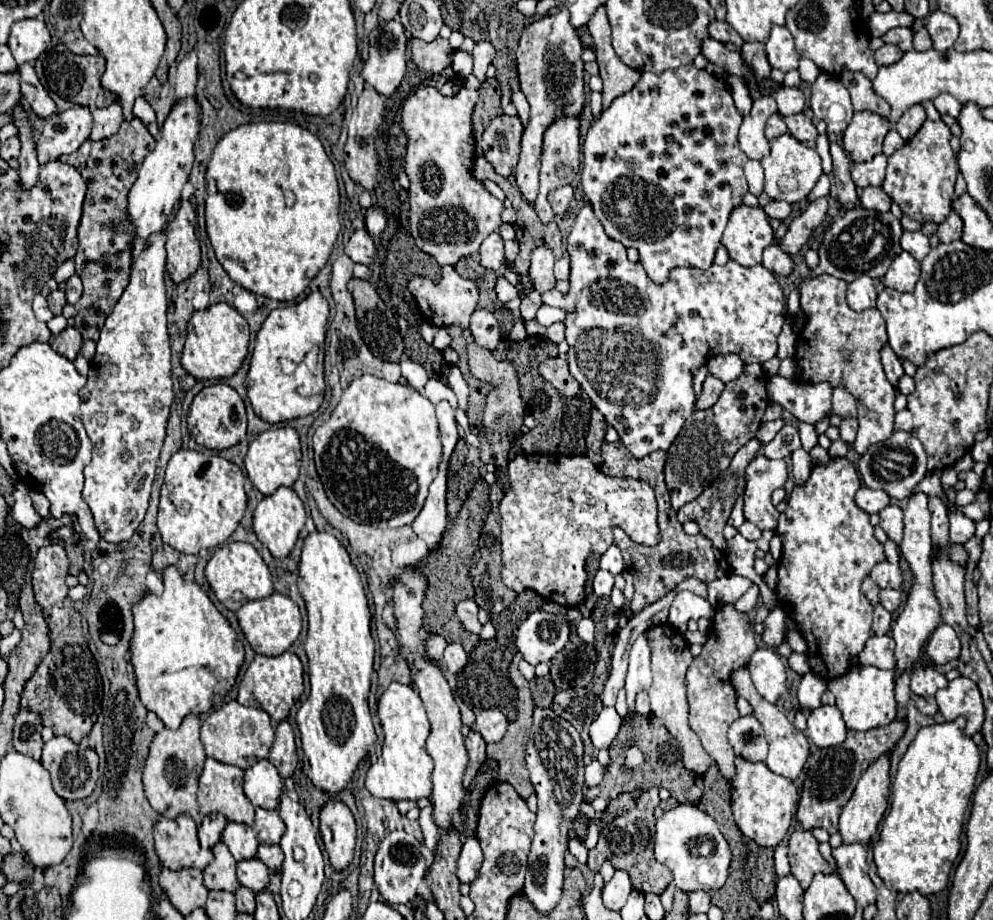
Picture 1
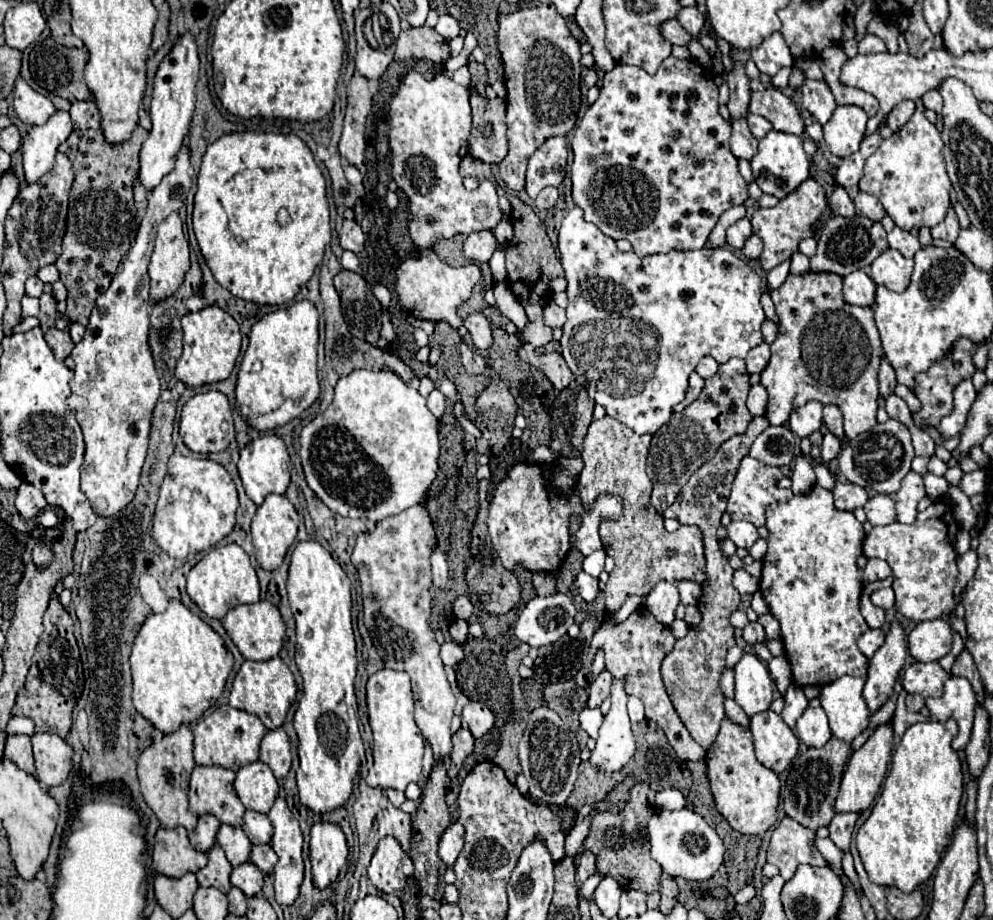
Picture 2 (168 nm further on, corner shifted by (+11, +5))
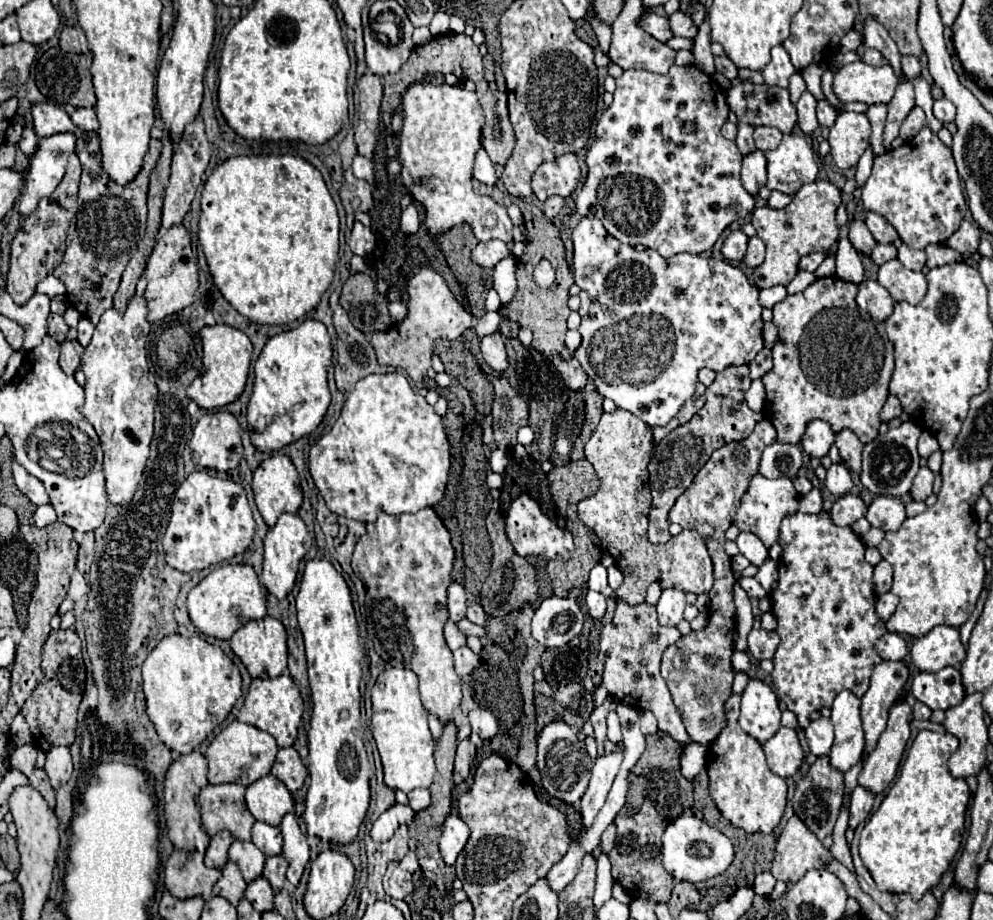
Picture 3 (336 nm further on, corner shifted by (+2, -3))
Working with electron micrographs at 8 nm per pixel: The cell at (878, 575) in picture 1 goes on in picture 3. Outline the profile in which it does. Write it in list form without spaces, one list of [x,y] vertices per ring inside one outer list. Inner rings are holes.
[[[882,560],[880,564],[874,566],[874,590],[876,594],[884,594],[888,592],[892,586],[892,566]]]

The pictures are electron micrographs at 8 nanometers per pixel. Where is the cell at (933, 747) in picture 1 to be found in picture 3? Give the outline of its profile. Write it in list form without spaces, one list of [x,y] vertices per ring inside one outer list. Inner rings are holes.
[[[920,730],[898,778],[880,808],[870,814],[860,834],[860,858],[878,890],[908,892],[914,900],[920,900],[924,892],[940,882],[960,850],[970,790],[966,780],[952,778],[948,770],[948,758],[956,748],[958,740],[952,734]]]

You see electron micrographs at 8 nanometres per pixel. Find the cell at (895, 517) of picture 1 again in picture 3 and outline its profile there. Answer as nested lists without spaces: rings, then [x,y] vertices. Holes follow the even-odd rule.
[[[876,496],[866,512],[866,520],[884,532],[898,530],[904,518],[906,518],[904,502],[894,496]]]

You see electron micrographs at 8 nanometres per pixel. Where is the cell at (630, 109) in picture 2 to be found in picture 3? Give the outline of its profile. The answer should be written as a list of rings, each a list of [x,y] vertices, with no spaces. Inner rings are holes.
[[[672,66],[668,74],[626,70],[616,80],[614,102],[598,120],[596,140],[588,146],[588,178],[576,196],[578,214],[600,218],[604,228],[620,242],[654,248],[664,258],[680,252],[700,254],[710,250],[734,220],[754,210],[754,198],[740,182],[742,154],[736,142],[720,134],[726,120],[724,90],[696,66]]]

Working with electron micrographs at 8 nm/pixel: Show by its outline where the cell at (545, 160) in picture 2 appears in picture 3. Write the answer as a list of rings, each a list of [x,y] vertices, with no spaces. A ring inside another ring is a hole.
[[[564,154],[552,162],[544,162],[532,180],[532,190],[538,200],[548,196],[570,196],[580,182],[580,164],[576,154]]]

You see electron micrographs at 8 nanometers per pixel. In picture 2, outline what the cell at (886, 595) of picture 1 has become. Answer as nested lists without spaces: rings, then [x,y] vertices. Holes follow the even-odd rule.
[[[881,588],[881,590],[875,590],[871,594],[871,602],[879,608],[893,608],[895,606],[895,594],[893,594],[893,588]]]

